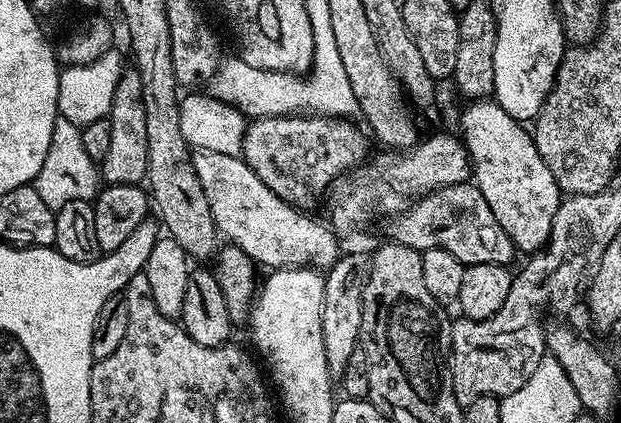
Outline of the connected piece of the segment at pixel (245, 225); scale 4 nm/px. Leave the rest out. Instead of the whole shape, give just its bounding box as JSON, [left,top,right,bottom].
[193,149,338,269]

